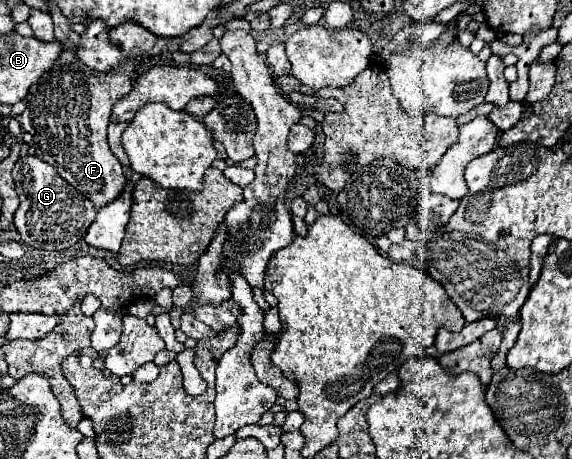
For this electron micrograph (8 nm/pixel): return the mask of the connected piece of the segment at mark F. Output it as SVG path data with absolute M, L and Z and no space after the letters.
M59 59L57 65L51 71L47 71L29 89L29 93L25 97L27 107L19 119L21 127L25 121L25 131L29 131L33 135L35 155L41 157L43 161L51 163L57 169L57 173L69 185L73 185L79 193L83 193L97 209L115 201L129 183L125 177L123 165L119 163L119 159L111 153L111 149L107 145L107 125L109 125L109 117L111 117L111 107L115 105L115 101L123 99L133 87L131 85L131 71L133 71L131 65L121 65L121 67L115 67L111 71L99 73L89 70L87 66L77 65L77 62L63 66L63 61Z

